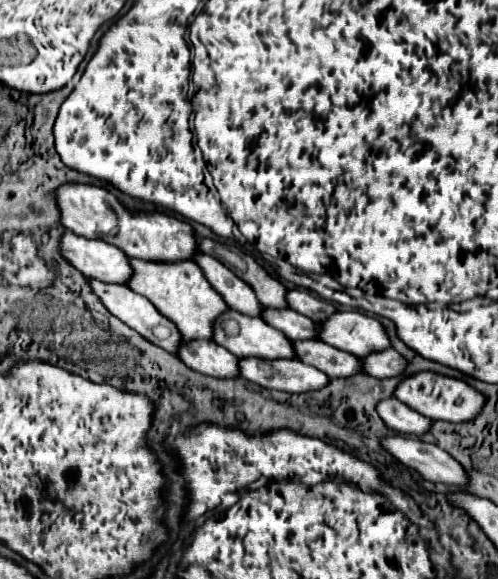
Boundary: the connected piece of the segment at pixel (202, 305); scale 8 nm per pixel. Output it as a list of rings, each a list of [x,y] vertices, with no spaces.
[[[130,258],[130,264],[134,268],[134,276],[128,282],[128,288],[134,292],[146,296],[160,314],[164,314],[168,320],[172,320],[184,340],[194,338],[214,338],[214,322],[230,310],[224,302],[224,298],[210,286],[206,280],[202,268],[194,262],[142,262]]]

